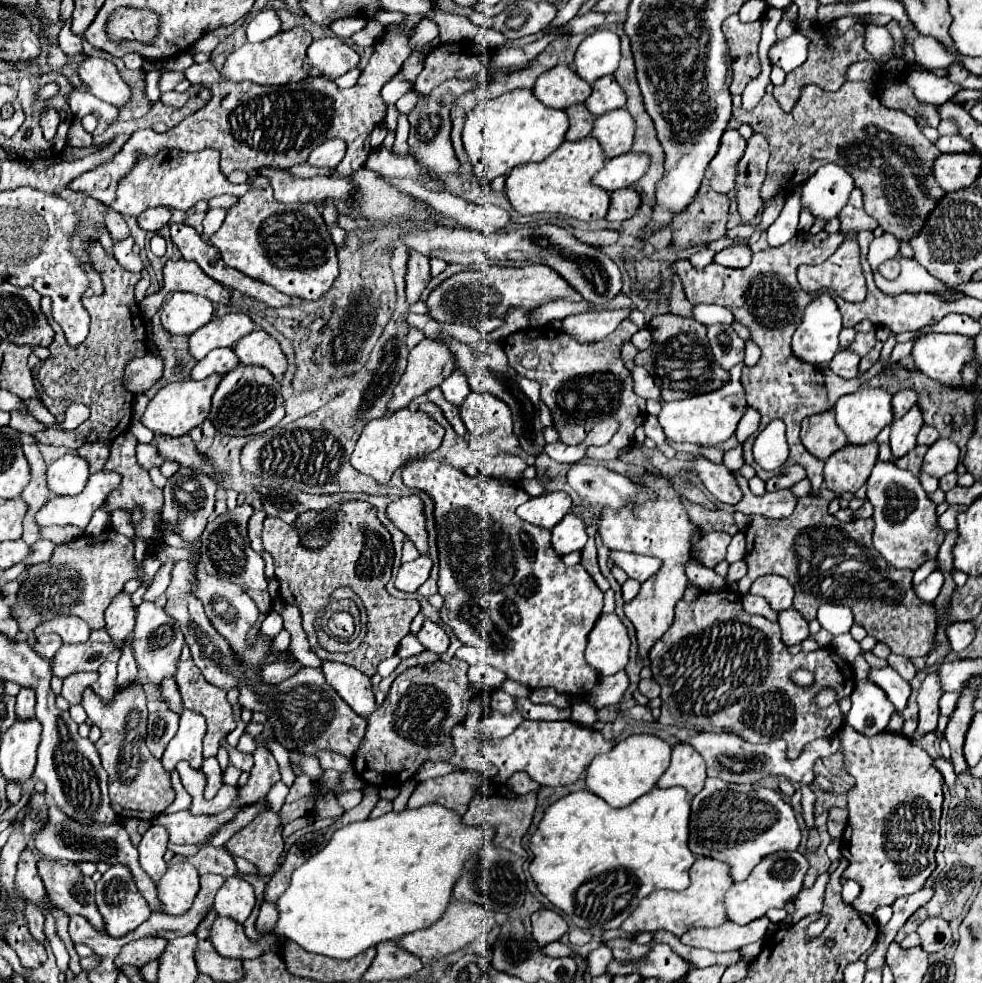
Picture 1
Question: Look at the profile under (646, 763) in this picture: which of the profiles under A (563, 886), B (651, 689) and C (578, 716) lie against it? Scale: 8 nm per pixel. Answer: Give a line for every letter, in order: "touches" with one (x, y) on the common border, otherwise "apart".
A: touches (621, 806)
B: apart
C: apart

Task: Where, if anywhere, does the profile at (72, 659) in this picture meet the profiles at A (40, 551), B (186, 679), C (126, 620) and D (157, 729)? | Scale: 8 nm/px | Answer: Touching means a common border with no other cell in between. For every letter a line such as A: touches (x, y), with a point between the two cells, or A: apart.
A: apart
B: apart
C: touches (110, 638)
D: apart

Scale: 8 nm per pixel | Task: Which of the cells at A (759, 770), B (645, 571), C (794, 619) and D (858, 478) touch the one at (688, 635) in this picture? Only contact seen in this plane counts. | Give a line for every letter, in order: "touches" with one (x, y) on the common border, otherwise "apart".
A: touches (769, 740)
B: apart
C: touches (780, 635)
D: apart

